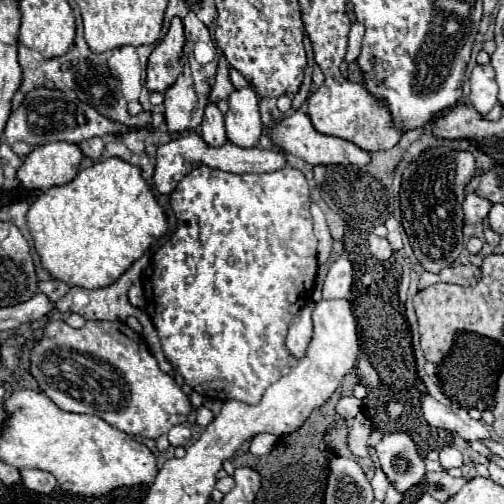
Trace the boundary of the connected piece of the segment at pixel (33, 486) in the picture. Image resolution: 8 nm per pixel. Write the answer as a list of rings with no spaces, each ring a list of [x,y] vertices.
[[[20,470],[22,474],[22,484],[32,490],[32,492],[40,492],[40,494],[50,494],[56,486],[56,478],[44,470]]]

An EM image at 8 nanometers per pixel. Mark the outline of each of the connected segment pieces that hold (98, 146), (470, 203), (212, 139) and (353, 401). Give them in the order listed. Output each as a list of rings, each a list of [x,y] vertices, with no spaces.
[[[90,138],[90,140],[84,140],[84,142],[80,142],[78,146],[80,146],[82,154],[88,156],[88,158],[92,158],[92,160],[98,160],[100,154],[104,152],[104,140],[102,140],[102,138]]]
[[[470,192],[466,196],[462,208],[464,208],[464,220],[468,224],[478,224],[488,216],[488,212],[492,208],[492,202],[488,198],[484,198],[484,196],[478,196],[478,194]]]
[[[208,104],[206,110],[204,110],[204,120],[202,120],[202,138],[208,146],[212,148],[218,148],[222,144],[228,142],[226,138],[226,132],[224,132],[224,116],[222,112],[218,110],[216,104]]]
[[[354,396],[340,398],[340,402],[336,406],[336,412],[338,414],[346,414],[346,420],[352,420],[360,410],[362,410],[362,400],[358,400]]]

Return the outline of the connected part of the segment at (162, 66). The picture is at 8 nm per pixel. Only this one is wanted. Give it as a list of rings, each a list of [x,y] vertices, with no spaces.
[[[172,18],[170,30],[164,40],[154,48],[148,58],[148,76],[146,88],[150,92],[166,92],[184,68],[182,60],[182,46],[184,46],[184,30],[182,20]]]

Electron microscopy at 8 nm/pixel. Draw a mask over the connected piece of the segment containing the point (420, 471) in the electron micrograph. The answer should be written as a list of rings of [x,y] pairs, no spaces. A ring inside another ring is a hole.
[[[406,432],[386,434],[376,444],[376,454],[384,474],[400,494],[420,484],[426,476],[424,458],[418,454],[414,440]]]

